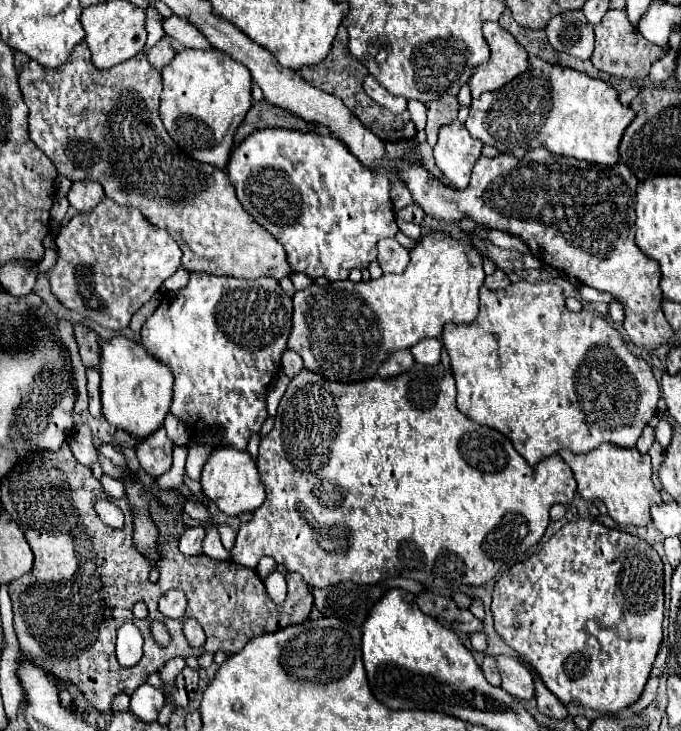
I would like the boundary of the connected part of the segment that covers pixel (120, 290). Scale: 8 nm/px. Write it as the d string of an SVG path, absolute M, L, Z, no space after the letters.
M103 198L103 202L93 212L77 214L75 218L71 218L71 222L61 228L55 244L61 250L61 258L57 258L57 264L49 272L53 294L69 310L75 310L81 316L111 330L127 328L131 316L145 302L149 302L151 296L161 288L161 284L181 266L181 250L165 230L145 220L139 210L119 206L109 198Z

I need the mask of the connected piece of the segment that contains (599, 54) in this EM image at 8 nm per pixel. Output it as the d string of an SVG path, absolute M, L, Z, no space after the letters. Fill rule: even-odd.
M609 10L603 22L595 28L595 50L591 62L597 70L607 72L611 76L619 76L625 80L641 80L649 74L649 68L655 60L665 54L663 48L647 42L641 32L629 24L625 10Z

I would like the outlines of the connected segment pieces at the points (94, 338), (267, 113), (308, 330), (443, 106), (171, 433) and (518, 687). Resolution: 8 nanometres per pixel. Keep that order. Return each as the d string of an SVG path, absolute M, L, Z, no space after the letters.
M75 324L75 340L77 340L83 364L99 368L99 364L101 364L99 336L91 328L87 328L83 324Z
M261 100L261 102L257 102L257 104L251 106L251 110L245 116L245 120L237 128L233 148L237 148L249 134L253 134L255 130L263 130L263 128L285 128L285 130L311 132L315 126L313 124L307 126L307 122L303 122L295 114L285 112L283 108L277 108L277 106Z
M433 232L425 238L419 240L417 248L411 250L411 262L407 266L407 270L403 274L383 274L379 280L369 280L369 282L357 282L353 284L351 280L343 280L343 282L331 282L327 286L311 286L311 288L305 288L305 290L299 290L295 292L293 296L293 306L295 306L295 312L293 312L293 330L291 330L291 336L289 336L289 342L287 342L287 348L289 350L295 350L297 354L303 354L303 360L305 360L305 368L311 370L311 372L321 372L327 380L337 380L337 382L361 382L361 380L369 380L373 376L377 376L377 370L379 366L385 362L385 358L389 358L389 354L395 354L397 350L405 350L405 348L413 348L417 342L421 342L423 338L437 338L443 330L443 326L447 322L455 322L455 324L471 324L477 314L479 314L479 288L483 286L483 280L485 280L485 272L483 272L483 260L479 256L479 252L465 244L465 242L459 242L455 238L449 238L445 234L439 234L439 232Z
M445 96L445 98L433 100L427 106L427 126L425 126L425 132L427 132L427 142L429 142L431 148L437 144L439 128L443 124L453 122L457 118L457 112L459 112L459 102L457 102L455 96Z
M167 416L165 418L165 430L167 430L167 436L169 436L169 440L173 442L173 444L177 444L177 446L185 446L187 442L189 442L189 432L187 432L187 428L175 418L175 416Z
M495 656L497 670L501 674L501 688L515 698L533 698L533 678L531 672L511 656Z

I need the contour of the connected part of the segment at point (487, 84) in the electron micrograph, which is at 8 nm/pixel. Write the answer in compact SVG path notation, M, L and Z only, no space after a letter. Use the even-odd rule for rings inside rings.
M485 22L483 34L489 42L491 58L487 64L477 66L469 80L473 98L479 98L483 92L493 92L511 82L517 74L529 70L529 56L525 48L517 44L517 40L497 22Z

